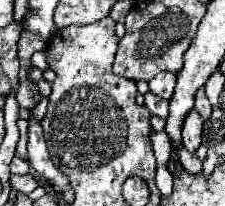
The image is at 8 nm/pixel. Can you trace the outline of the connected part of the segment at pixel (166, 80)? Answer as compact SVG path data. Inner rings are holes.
M161 72L153 80L149 80L149 90L157 94L159 98L171 98L175 88L175 74L173 72Z

